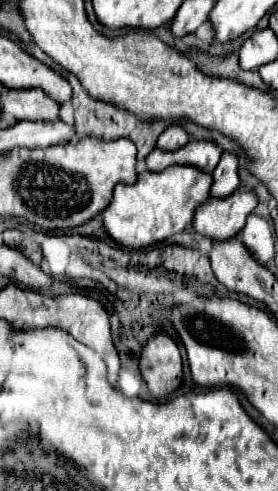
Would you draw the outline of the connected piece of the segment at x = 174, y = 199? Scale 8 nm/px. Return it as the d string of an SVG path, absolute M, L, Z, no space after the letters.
M174 164L166 172L150 172L140 166L136 184L118 184L114 188L114 198L110 206L102 212L102 222L106 232L122 246L144 248L156 242L164 242L172 234L184 230L184 226L194 218L194 208L210 200L210 172L198 172L198 168Z

